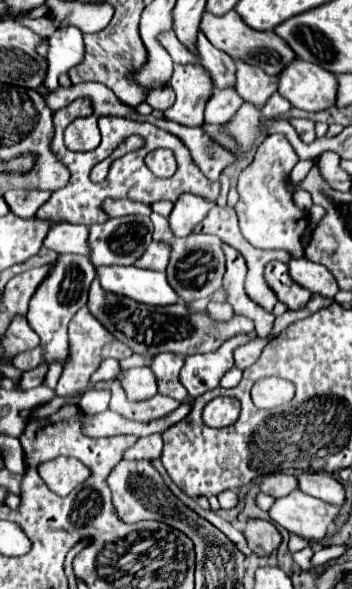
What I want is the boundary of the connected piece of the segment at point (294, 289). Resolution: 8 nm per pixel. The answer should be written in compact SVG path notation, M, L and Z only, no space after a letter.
M270 262L266 266L266 282L288 308L296 310L310 298L310 292L288 276L288 264L284 262Z

